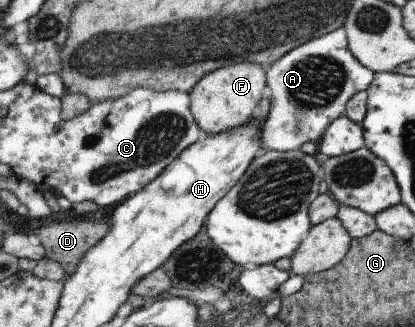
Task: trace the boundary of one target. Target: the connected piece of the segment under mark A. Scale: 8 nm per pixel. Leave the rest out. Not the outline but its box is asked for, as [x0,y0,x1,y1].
[262,26,373,153]

